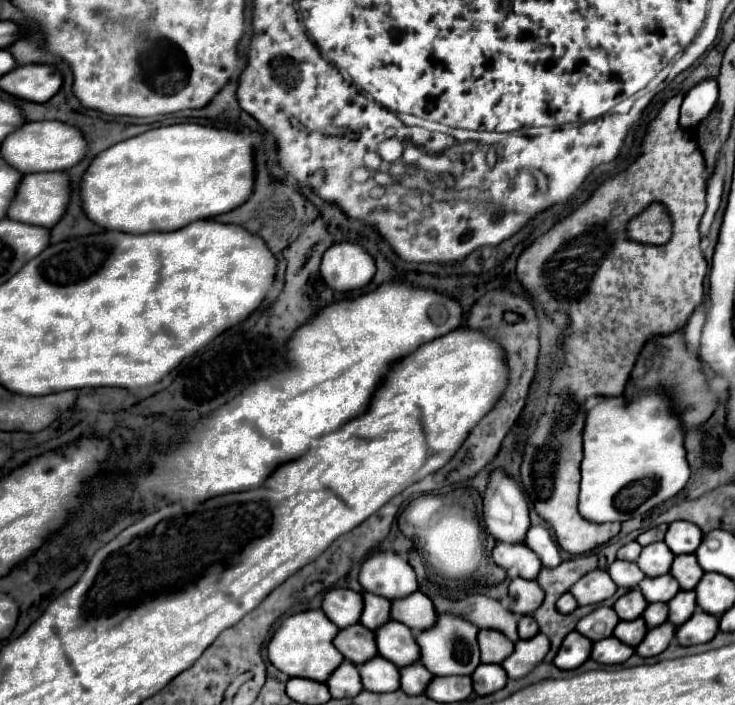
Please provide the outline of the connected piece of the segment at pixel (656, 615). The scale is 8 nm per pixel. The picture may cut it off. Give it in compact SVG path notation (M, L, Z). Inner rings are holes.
M661 602L649 604L647 610L643 612L643 620L647 622L647 628L655 628L655 626L667 622L667 614L669 614L667 604L661 604Z

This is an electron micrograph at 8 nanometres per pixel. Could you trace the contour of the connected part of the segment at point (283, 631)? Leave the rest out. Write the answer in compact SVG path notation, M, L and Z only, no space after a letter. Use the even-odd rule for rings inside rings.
M303 610L287 616L281 626L275 630L267 644L267 656L271 664L285 672L287 676L313 678L317 682L325 682L329 674L343 662L343 654L335 650L333 638L339 628L323 614L323 610Z

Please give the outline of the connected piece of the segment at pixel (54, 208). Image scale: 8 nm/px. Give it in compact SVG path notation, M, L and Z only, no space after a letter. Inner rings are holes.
M43 172L43 174L25 174L23 182L19 182L15 190L15 198L7 208L7 218L15 218L15 222L27 222L31 226L53 228L61 216L65 214L69 200L67 174L63 172Z

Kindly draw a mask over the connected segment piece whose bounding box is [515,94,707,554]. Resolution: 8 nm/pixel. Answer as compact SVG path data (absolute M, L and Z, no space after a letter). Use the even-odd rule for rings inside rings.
M679 94L661 108L659 116L649 126L649 134L643 142L637 162L633 162L615 178L603 182L581 208L555 224L549 234L531 244L519 256L515 268L519 282L543 306L547 316L565 312L571 318L563 332L565 360L551 378L545 408L537 420L535 432L525 440L521 462L521 482L529 492L537 514L553 526L559 546L571 554L585 554L605 544L621 530L621 522L587 522L577 510L579 464L583 456L581 434L587 416L585 402L591 396L621 396L647 338L683 328L693 310L703 302L703 278L707 274L707 262L699 248L699 222L705 212L705 160L699 152L695 136L679 128L681 102L683 96ZM651 202L665 204L673 216L673 238L663 246L647 246L627 238L627 222L639 216Z

